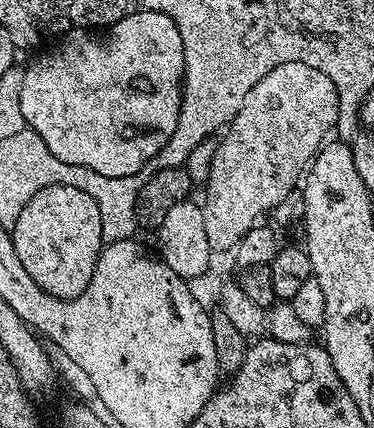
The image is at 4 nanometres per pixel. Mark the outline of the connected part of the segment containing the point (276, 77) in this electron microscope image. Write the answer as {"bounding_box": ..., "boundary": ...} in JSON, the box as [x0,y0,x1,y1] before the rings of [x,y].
{"bounding_box":[201,64,341,252],"boundary":[[[281,64],[273,68],[245,96],[237,116],[226,127],[219,146],[214,147],[211,166],[205,183],[207,195],[201,198],[203,215],[205,216],[205,236],[209,239],[212,252],[219,250],[234,251],[235,245],[254,226],[260,225],[263,218],[270,215],[300,185],[311,159],[319,147],[324,145],[331,125],[339,122],[341,105],[340,87],[325,76],[325,72],[317,72],[317,68],[309,68],[305,64]]]}

